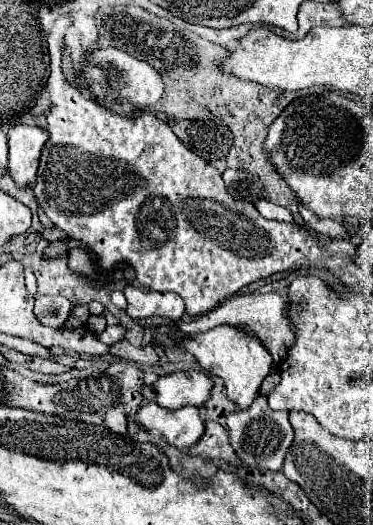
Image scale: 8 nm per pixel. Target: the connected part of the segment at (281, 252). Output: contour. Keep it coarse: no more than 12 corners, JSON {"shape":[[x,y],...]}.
{"shape":[[60,63],[34,195],[103,271],[204,315],[356,245],[264,219]]}

